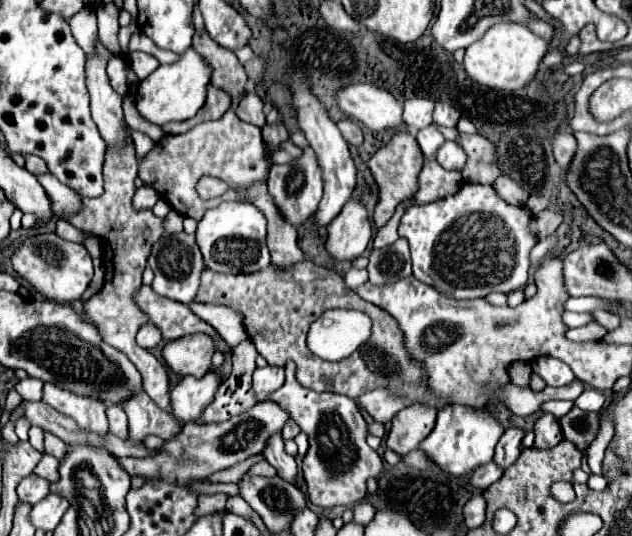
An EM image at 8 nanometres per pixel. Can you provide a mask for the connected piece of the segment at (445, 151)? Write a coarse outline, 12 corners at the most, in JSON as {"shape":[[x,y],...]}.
{"shape":[[446,141],[436,161],[448,171],[460,171],[466,157],[456,141]]}

